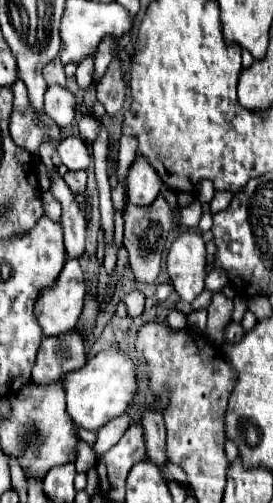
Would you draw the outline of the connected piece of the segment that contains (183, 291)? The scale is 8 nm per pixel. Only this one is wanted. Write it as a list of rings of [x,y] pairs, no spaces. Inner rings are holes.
[[[181,233],[167,255],[167,271],[177,295],[191,303],[203,289],[207,277],[207,249],[199,233]]]

